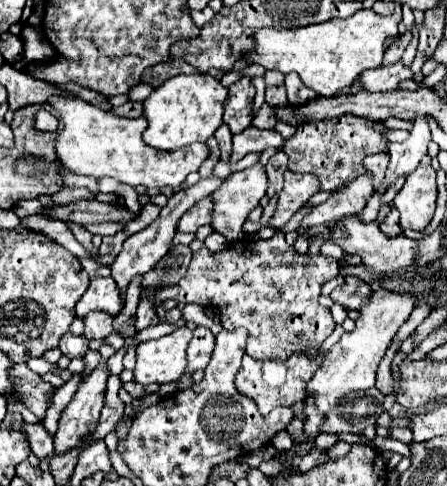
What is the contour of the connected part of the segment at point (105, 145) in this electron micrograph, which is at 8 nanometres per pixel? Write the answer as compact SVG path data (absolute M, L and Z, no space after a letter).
M50 97L48 101L58 113L64 123L64 129L56 141L58 159L66 169L76 175L92 175L100 177L114 177L132 187L180 187L188 173L198 171L202 161L208 159L210 149L206 143L186 145L178 151L160 151L142 141L142 133L148 127L146 117L120 117L114 113L106 113L100 107L90 105L78 97Z

